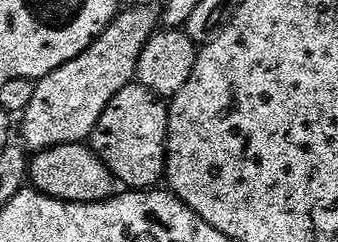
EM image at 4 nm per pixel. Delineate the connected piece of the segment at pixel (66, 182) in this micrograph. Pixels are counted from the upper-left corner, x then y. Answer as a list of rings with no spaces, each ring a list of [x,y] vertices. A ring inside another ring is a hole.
[[[86,143],[57,145],[51,149],[35,152],[29,162],[28,181],[38,192],[72,203],[107,201],[116,193],[116,182],[114,176],[110,174],[110,168]]]

